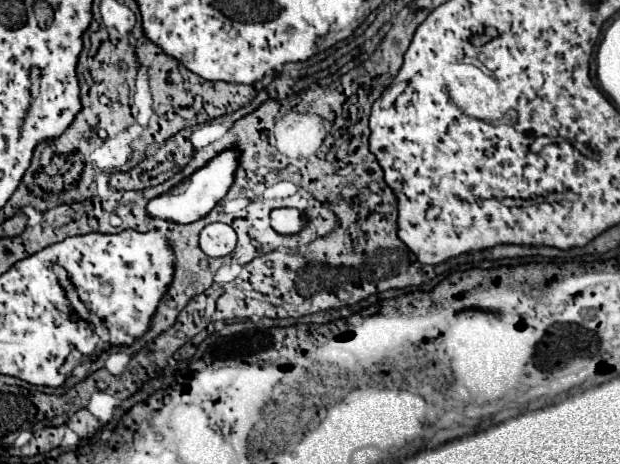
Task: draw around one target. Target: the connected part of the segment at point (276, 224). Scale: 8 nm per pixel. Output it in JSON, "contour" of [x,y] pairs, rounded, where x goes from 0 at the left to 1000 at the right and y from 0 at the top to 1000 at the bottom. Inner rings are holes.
{"contour":[[[448,448],[437,457],[437,487],[450,504],[479,504],[490,483],[489,459],[479,448]]]}

